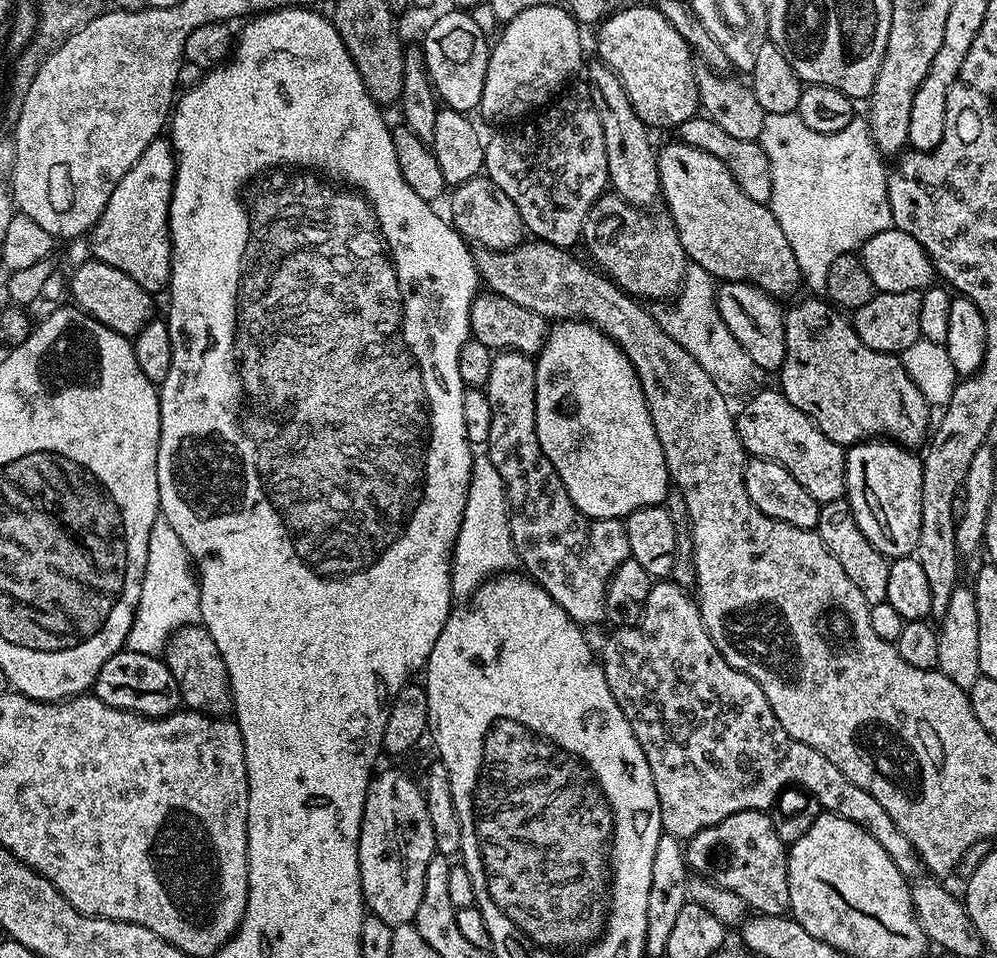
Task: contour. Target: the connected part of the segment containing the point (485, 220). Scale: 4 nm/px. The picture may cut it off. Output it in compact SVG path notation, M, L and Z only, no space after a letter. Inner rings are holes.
M481 174L457 184L451 192L452 201L448 204L452 211L450 223L468 242L482 248L506 252L525 239L526 229L518 214L518 206L514 206L508 195L503 190L498 190L498 186L487 175Z

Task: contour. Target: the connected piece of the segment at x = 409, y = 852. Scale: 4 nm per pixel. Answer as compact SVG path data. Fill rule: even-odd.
M400 768L377 771L368 784L360 827L360 885L367 911L393 926L413 923L422 902L426 866L435 855L423 787Z

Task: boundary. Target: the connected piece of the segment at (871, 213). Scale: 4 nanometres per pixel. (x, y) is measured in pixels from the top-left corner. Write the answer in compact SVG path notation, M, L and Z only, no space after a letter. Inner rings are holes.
M795 112L767 114L758 143L766 158L770 158L770 207L774 218L778 218L778 226L782 226L782 234L786 234L790 241L790 250L794 250L803 287L808 287L813 297L827 297L826 274L830 274L830 262L834 262L834 258L842 258L842 254L847 252L855 253L864 247L867 240L874 238L874 234L882 234L893 227L888 197L889 169L884 168L885 157L876 149L872 129L864 118L853 118L850 126L834 134L822 134L818 130L810 130L810 126L806 126Z

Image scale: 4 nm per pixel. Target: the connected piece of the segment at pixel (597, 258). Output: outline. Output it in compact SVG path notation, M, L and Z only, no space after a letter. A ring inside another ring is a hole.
M599 196L584 223L582 244L588 247L592 255L591 263L622 291L645 301L668 302L684 284L684 275L690 261L684 253L671 216L648 215L652 214L628 204L621 196Z

